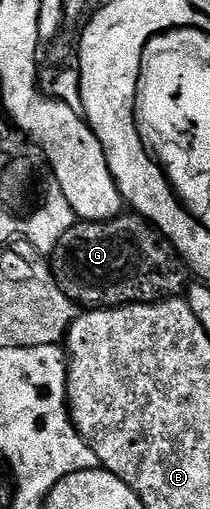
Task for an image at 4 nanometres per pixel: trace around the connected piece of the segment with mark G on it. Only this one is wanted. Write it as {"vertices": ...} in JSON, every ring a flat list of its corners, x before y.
{"vertices":[[121,213,116,219,110,219,106,223,86,223,77,221,72,228,66,232,65,236,58,241,56,250,50,256,50,266,52,276,58,281,62,293,70,297,73,303,84,309,119,309,127,307,130,303,164,303,168,299,175,299,183,296,190,286,190,272,184,263,183,257,176,252,174,245,167,239,158,228,153,227,147,219,135,213]]}

